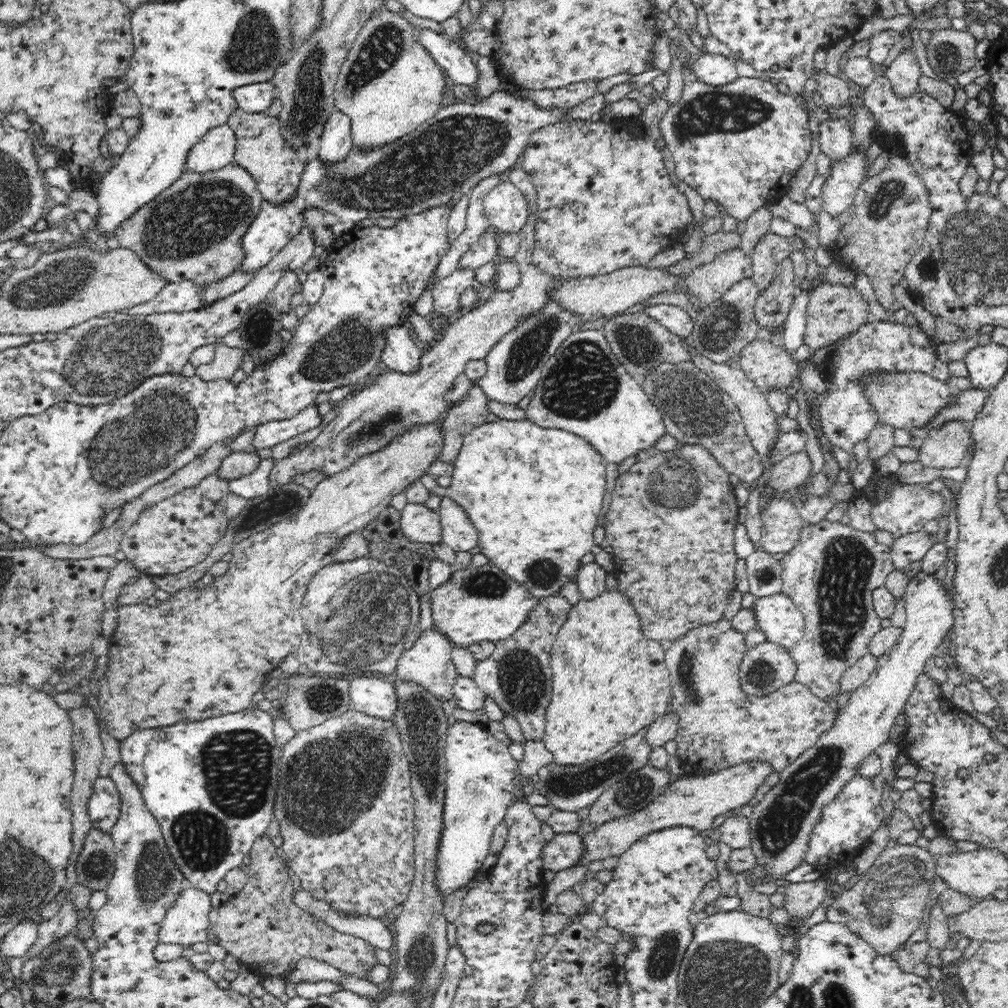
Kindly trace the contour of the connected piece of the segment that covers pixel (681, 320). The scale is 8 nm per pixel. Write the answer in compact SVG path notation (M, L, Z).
M647 305L643 311L666 330L682 338L690 336L695 327L688 313L677 305Z

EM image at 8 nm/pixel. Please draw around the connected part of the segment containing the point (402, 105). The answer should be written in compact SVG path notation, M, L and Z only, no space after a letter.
M380 10L380 14L368 19L360 29L352 48L348 51L344 64L334 83L334 103L336 109L350 117L352 145L356 149L381 148L412 133L419 125L433 118L445 104L443 94L450 86L443 69L431 54L415 39L417 30L412 23L399 13Z

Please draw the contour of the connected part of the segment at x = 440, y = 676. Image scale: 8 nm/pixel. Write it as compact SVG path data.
M430 628L430 630L421 631L416 643L410 650L404 650L400 656L397 667L395 668L395 678L400 681L414 682L424 689L430 691L434 697L444 702L453 698L453 686L458 671L454 667L452 655L452 642L444 633Z

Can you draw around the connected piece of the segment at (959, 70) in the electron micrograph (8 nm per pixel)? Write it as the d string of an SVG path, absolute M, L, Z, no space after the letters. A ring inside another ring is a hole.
M952 27L931 32L931 39L926 45L927 59L940 80L952 80L968 72L976 64L976 44L978 40L968 31L955 30Z

